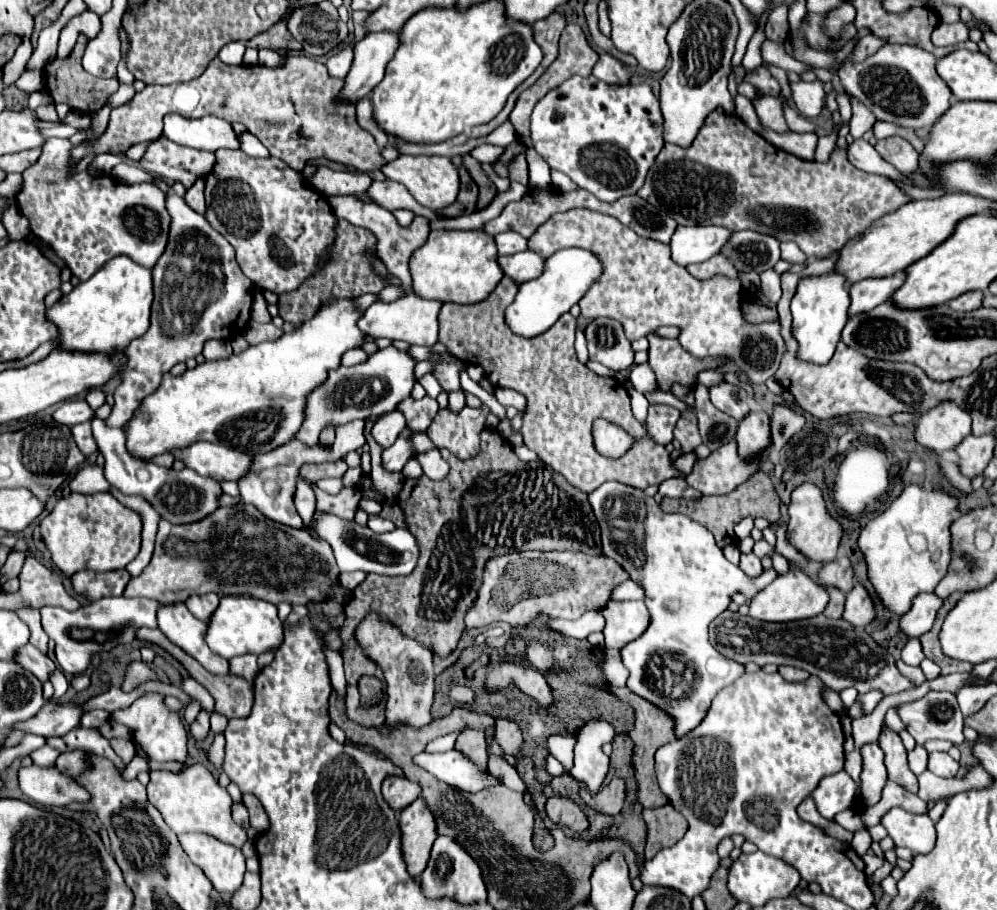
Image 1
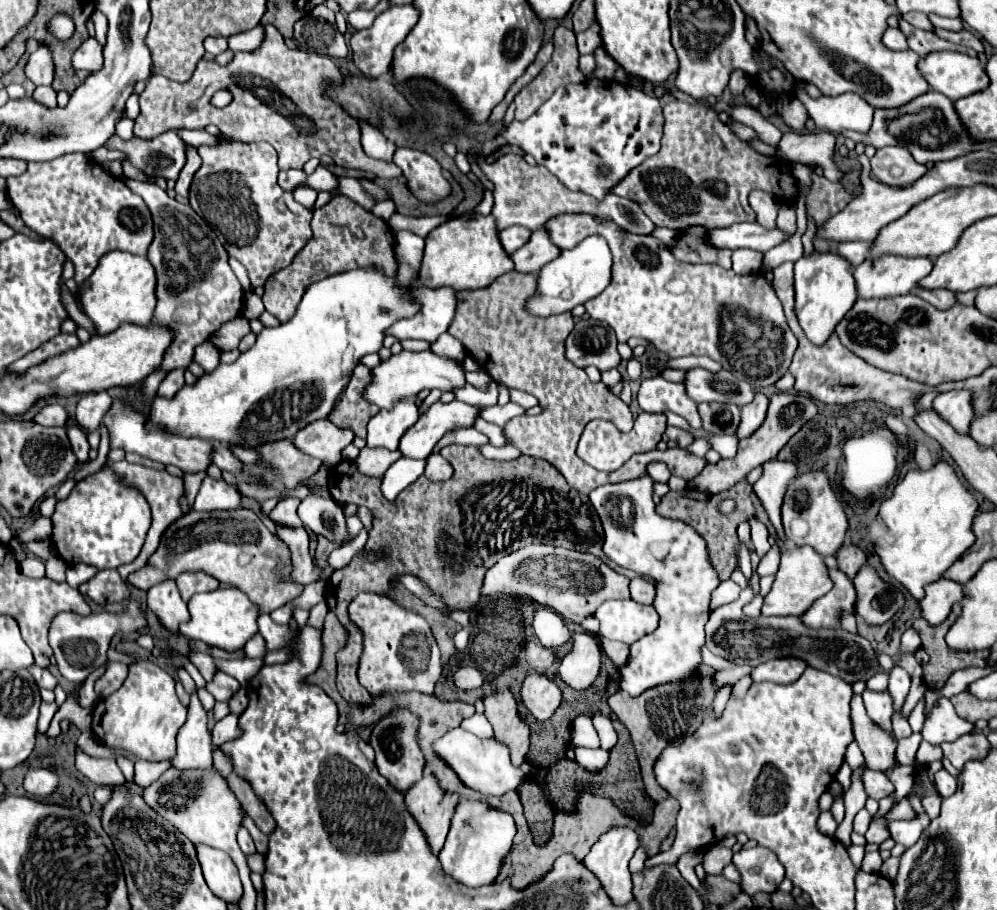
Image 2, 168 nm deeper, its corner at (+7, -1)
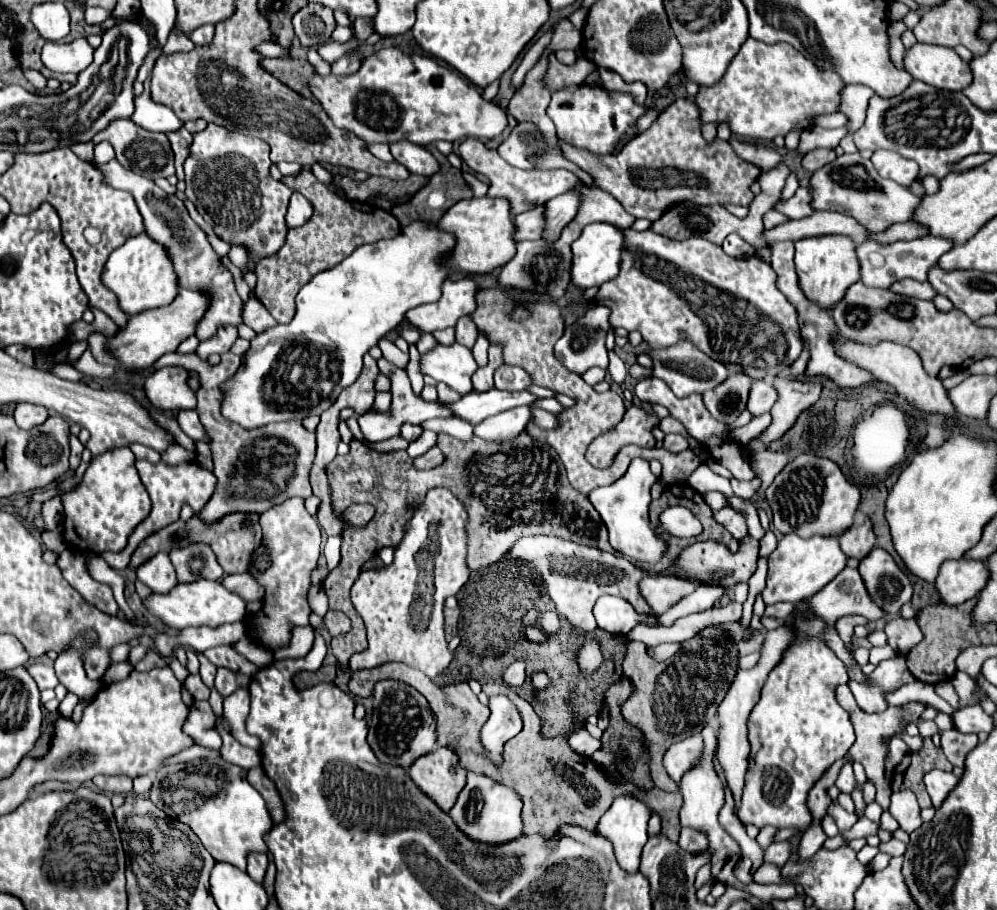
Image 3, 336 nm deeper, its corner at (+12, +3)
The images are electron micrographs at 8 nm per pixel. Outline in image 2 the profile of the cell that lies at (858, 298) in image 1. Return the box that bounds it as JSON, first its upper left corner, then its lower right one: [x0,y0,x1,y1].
[854,255,932,299]

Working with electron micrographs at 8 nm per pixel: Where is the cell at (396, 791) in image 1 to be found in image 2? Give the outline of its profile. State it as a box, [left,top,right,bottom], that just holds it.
[370,707,426,793]

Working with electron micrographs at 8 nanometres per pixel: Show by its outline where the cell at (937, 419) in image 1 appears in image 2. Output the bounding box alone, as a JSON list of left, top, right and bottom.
[932,391,974,433]

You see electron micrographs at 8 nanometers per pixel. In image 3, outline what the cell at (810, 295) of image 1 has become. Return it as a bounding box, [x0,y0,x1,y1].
[795,235,859,309]

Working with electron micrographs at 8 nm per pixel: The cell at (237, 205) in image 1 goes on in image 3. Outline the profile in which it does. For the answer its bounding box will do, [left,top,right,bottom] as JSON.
[185,123,293,271]

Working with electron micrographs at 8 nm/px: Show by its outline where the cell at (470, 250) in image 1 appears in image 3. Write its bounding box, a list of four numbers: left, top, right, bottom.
[439,197,515,275]

